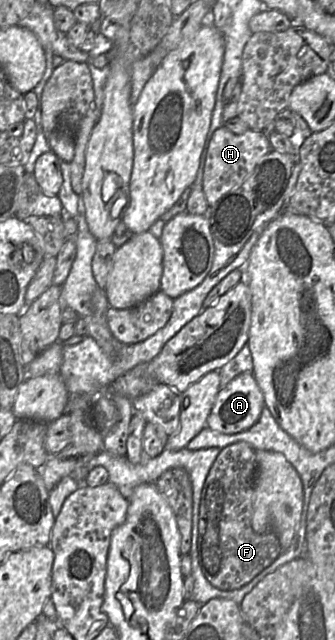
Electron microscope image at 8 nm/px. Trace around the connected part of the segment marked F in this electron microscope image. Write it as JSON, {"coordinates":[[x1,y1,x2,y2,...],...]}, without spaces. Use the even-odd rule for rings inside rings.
{"coordinates":[[236,442,221,449,202,489,198,561,207,581,220,590,246,585,281,553,279,539,273,531,257,533,251,525,256,475,256,450,246,442]]}

